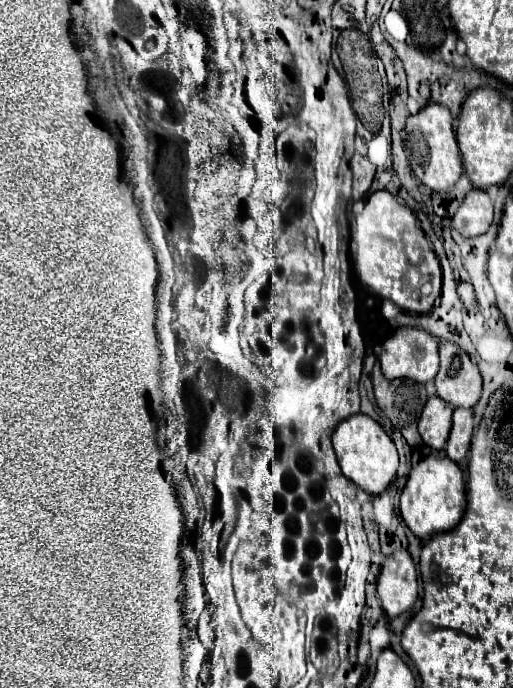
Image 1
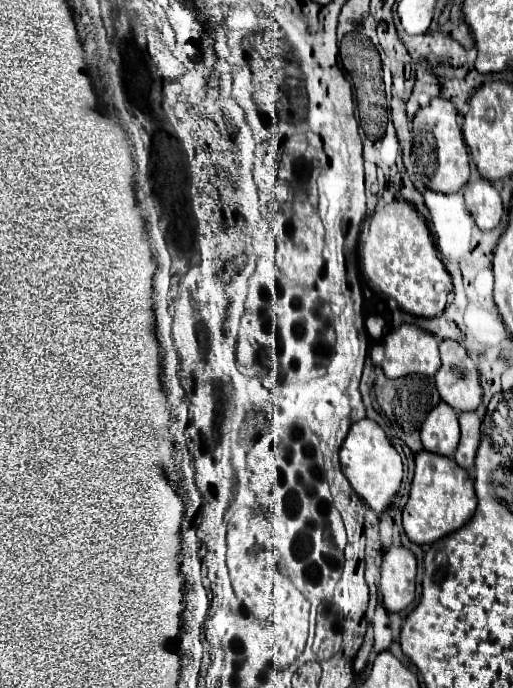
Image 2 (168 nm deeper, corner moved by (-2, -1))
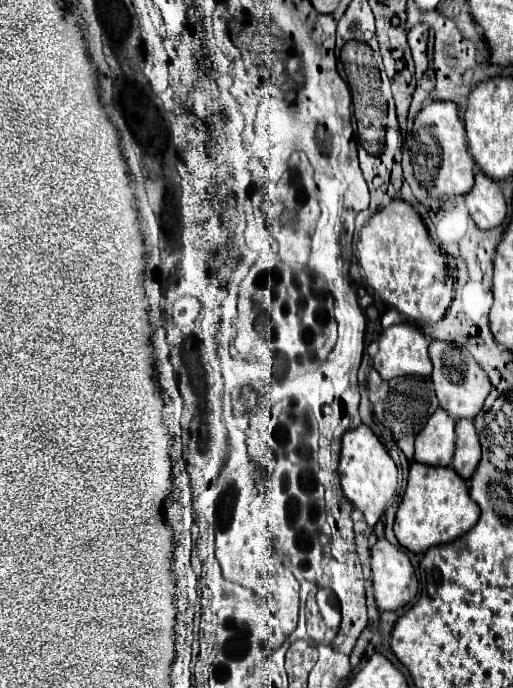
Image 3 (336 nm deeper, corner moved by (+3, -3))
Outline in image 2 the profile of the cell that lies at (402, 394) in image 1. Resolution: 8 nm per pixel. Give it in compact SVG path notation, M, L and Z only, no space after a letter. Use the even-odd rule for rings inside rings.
M375 367L375 395L377 395L377 403L381 405L381 409L385 411L385 415L389 417L389 421L393 423L393 427L399 431L399 437L407 443L407 447L411 451L421 451L421 439L419 439L419 429L427 417L427 407L429 411L441 401L437 389L435 389L435 381L433 377L421 377L421 375L411 375L411 377L401 377L401 379L387 379L381 367Z

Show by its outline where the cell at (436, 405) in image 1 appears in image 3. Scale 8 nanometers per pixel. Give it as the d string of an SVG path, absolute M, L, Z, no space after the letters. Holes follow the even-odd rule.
M438 409L416 435L414 461L448 467L454 455L454 425L456 421L444 409Z

